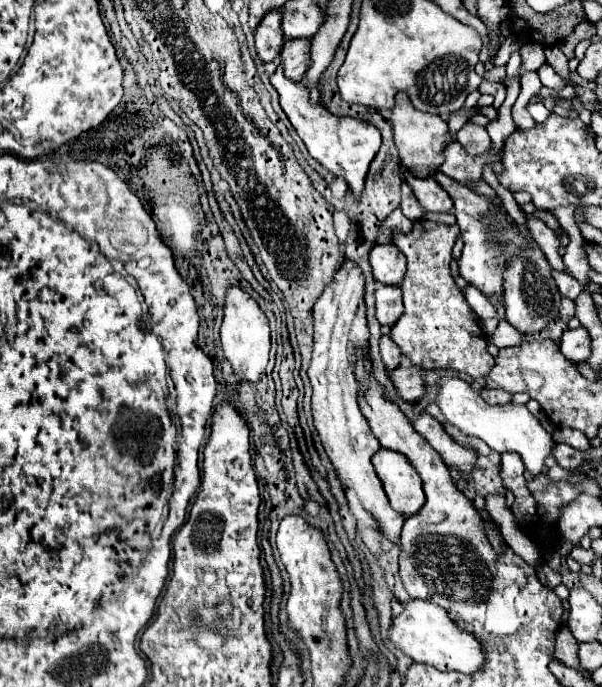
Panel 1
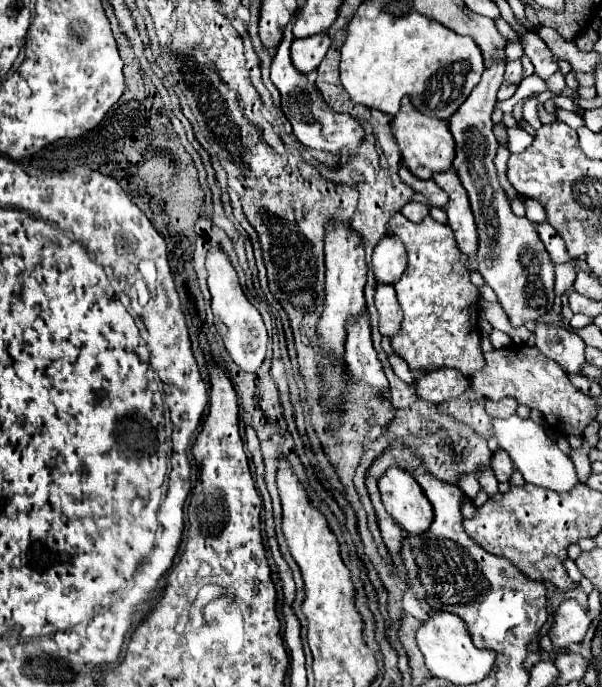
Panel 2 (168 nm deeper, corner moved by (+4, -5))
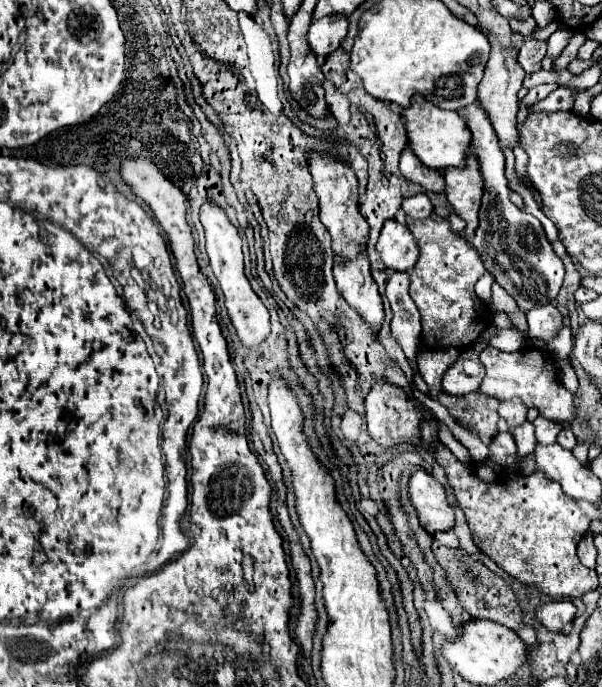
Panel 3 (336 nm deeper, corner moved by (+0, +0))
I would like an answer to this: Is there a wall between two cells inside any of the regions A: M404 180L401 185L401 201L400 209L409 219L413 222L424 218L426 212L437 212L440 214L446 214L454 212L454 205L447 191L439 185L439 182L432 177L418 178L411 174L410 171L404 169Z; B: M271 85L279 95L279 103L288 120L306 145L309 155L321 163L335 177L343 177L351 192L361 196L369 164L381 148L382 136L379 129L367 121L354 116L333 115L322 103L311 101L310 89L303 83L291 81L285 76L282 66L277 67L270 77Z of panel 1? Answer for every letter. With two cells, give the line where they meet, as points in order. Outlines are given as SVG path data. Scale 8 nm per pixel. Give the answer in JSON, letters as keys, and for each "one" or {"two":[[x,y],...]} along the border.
{"A":{"two":[[403,181],[411,188],[415,198],[426,211]]},"B":"one"}

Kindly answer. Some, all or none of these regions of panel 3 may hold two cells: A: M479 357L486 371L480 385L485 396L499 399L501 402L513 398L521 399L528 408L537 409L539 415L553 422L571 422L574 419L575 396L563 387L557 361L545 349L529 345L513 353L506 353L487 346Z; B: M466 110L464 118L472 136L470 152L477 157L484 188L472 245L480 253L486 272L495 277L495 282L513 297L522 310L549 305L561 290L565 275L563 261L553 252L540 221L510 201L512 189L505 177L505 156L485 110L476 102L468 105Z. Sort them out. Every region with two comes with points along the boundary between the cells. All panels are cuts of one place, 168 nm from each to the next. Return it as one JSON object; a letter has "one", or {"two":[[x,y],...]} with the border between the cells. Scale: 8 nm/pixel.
{"A":"one","B":"one"}

